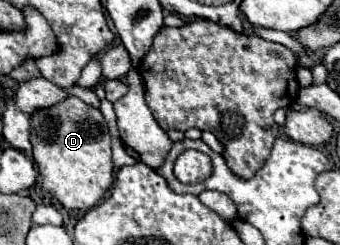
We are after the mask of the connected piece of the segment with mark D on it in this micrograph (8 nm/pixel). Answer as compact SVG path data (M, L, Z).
M67 96L55 106L41 108L31 116L31 144L33 144L33 160L41 174L41 186L65 208L87 210L99 204L107 196L113 184L113 160L111 160L111 136L101 110L85 104L75 96Z

